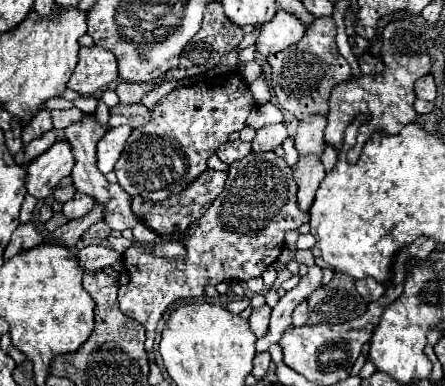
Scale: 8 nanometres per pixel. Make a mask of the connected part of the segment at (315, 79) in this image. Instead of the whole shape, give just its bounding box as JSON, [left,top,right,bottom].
[268,18,350,122]

